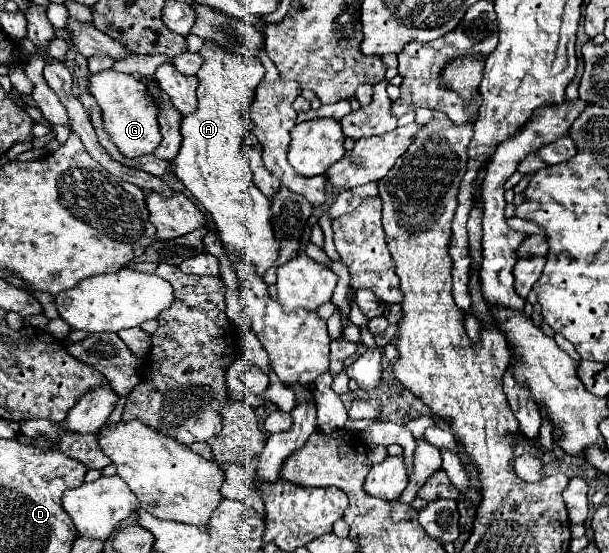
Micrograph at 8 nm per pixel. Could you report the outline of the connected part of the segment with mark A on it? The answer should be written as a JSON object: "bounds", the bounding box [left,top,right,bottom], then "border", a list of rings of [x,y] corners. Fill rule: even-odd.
{"bounds":[175,41,279,277],"border":[[[205,41],[201,49],[203,67],[199,69],[197,109],[181,121],[181,151],[175,163],[175,175],[195,195],[195,199],[211,213],[223,249],[239,255],[255,267],[259,277],[277,265],[279,247],[271,225],[271,201],[253,183],[253,173],[241,152],[249,123],[243,119],[255,87],[261,83],[265,69],[253,57],[239,57],[223,51],[215,43]]]}

